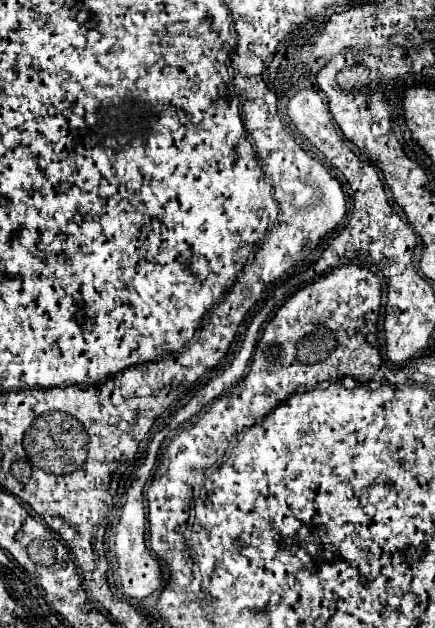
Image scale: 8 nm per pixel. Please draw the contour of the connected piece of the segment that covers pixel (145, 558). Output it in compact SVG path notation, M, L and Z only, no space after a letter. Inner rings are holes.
M134 480L128 488L128 500L122 510L122 518L116 526L116 556L118 556L118 572L122 582L122 592L128 598L146 598L154 594L162 584L162 570L158 560L148 552L144 542L144 528L146 528L146 514L142 504L142 488L146 480Z

